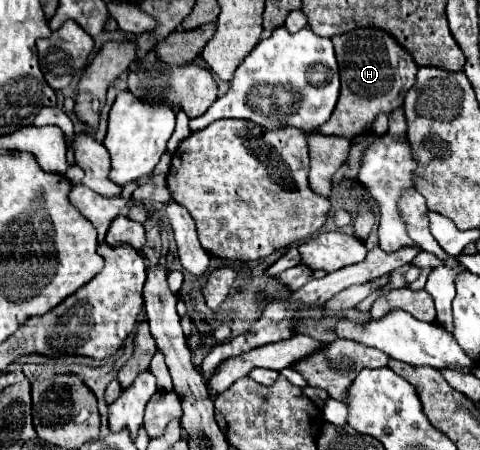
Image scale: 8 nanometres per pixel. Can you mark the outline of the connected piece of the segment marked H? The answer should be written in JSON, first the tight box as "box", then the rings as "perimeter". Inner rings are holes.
{"box":[317,28,417,140],"perimeter":[[[359,28],[351,34],[341,34],[333,38],[339,74],[341,74],[341,94],[331,118],[317,130],[325,136],[343,136],[347,140],[371,128],[377,114],[389,114],[391,110],[403,106],[407,90],[415,84],[417,66],[411,56],[383,30]]]}

